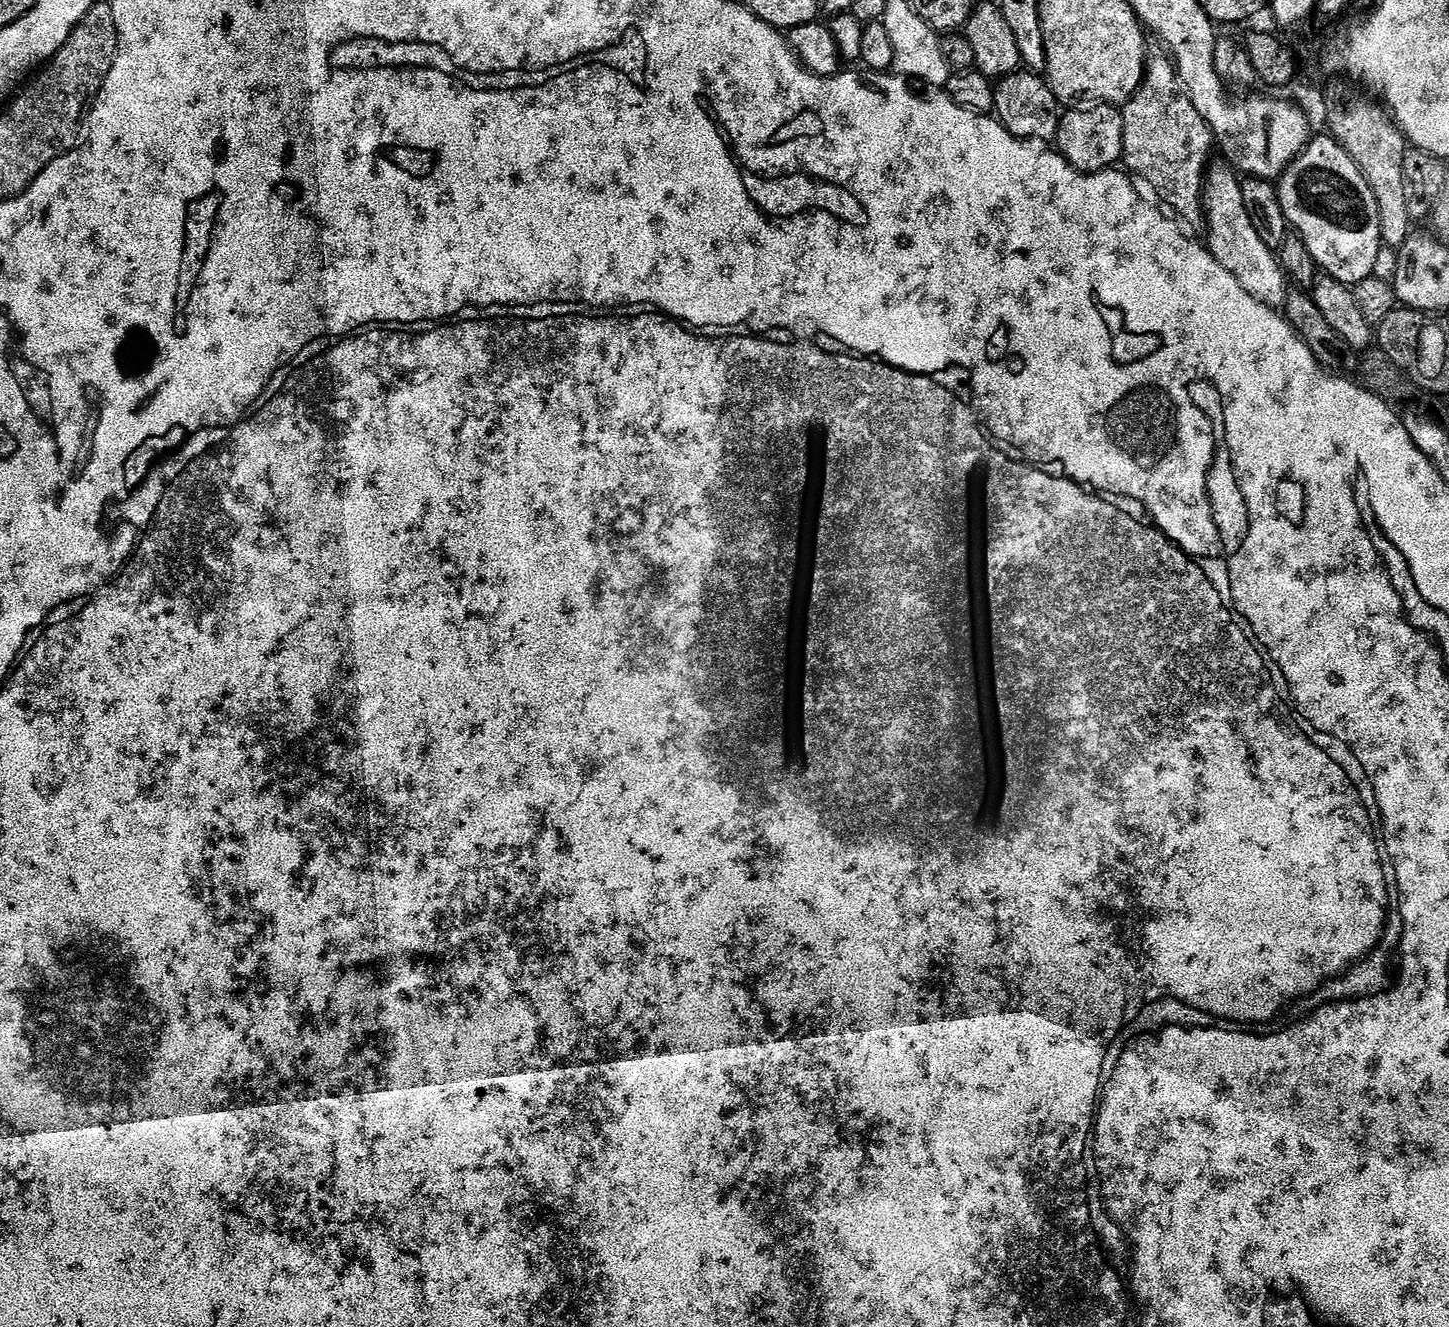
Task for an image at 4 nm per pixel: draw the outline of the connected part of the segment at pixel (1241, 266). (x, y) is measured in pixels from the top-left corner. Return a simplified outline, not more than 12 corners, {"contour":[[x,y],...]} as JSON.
{"contour":[[1227,163],[1204,177],[1206,247],[1268,306],[1286,272],[1260,241]]}

